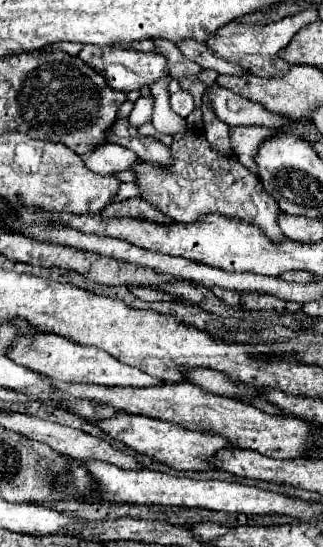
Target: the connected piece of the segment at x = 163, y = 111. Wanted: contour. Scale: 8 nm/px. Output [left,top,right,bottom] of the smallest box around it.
[150,76,186,134]

